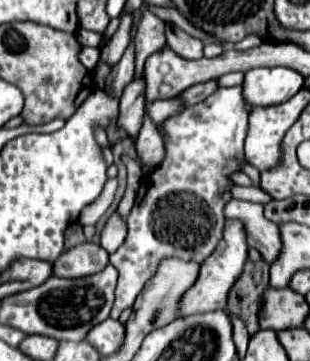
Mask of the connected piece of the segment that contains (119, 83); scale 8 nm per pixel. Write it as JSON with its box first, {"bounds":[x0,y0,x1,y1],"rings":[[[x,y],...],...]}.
{"bounds":[108,39,136,97],"rings":[[[130,39],[120,63],[114,65],[114,69],[108,77],[108,85],[112,87],[114,97],[120,97],[122,89],[134,79],[134,57],[136,57],[136,45],[134,45],[134,39]]]}

